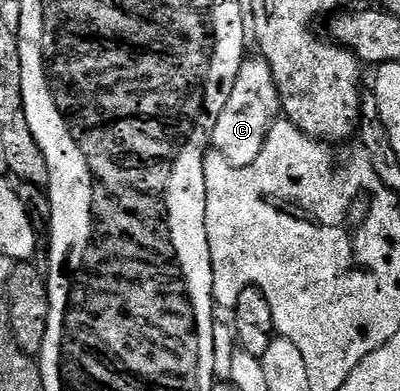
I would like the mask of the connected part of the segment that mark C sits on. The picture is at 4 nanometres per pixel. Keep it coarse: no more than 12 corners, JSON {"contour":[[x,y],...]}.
{"contour":[[262,58],[244,59],[211,135],[238,168],[257,162],[281,116]]}

